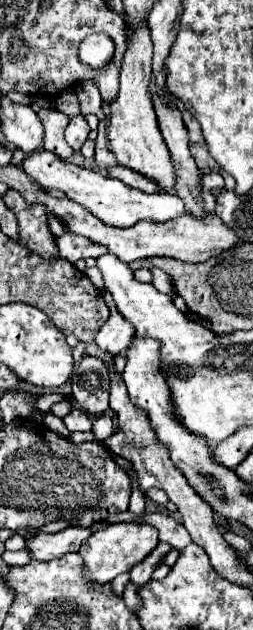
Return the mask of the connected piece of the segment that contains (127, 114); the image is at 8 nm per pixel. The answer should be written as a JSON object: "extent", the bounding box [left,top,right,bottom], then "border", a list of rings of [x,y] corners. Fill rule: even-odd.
{"extent":[108,23,176,193],"border":[[[140,23],[138,27],[130,27],[128,49],[122,59],[120,69],[120,89],[116,99],[112,101],[110,125],[108,125],[108,147],[116,155],[118,163],[130,167],[146,177],[152,177],[160,183],[162,191],[174,193],[176,173],[170,161],[170,151],[160,135],[156,113],[152,109],[152,99],[148,95],[148,81],[152,79],[152,39],[148,23]]]}

